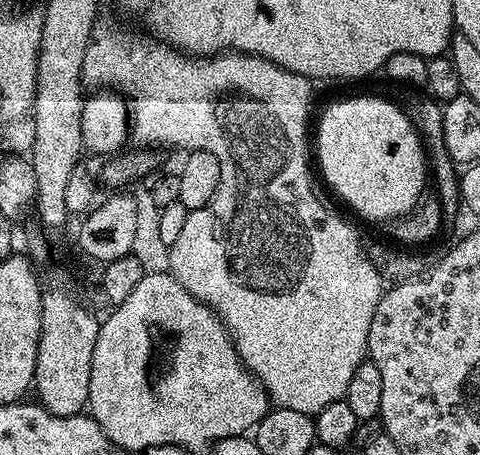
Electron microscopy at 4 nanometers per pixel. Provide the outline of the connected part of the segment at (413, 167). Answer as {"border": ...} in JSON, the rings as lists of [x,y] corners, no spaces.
{"border":[[[349,97],[346,101],[331,102],[321,122],[315,125],[315,157],[321,160],[321,173],[326,183],[355,212],[373,221],[388,223],[411,212],[422,200],[426,192],[425,181],[427,185],[427,158],[421,147],[421,137],[413,129],[407,115],[403,115],[403,111],[399,111],[392,101],[381,97]]]}

